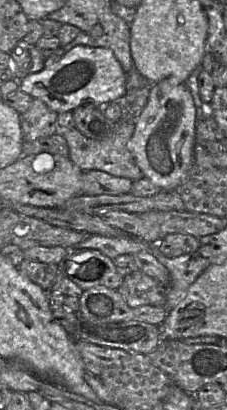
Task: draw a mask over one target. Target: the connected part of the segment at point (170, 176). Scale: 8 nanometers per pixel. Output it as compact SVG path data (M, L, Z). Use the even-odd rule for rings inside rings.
M153 84L148 102L138 117L128 149L135 164L153 184L165 190L181 185L195 164L194 146L198 108L186 84Z

